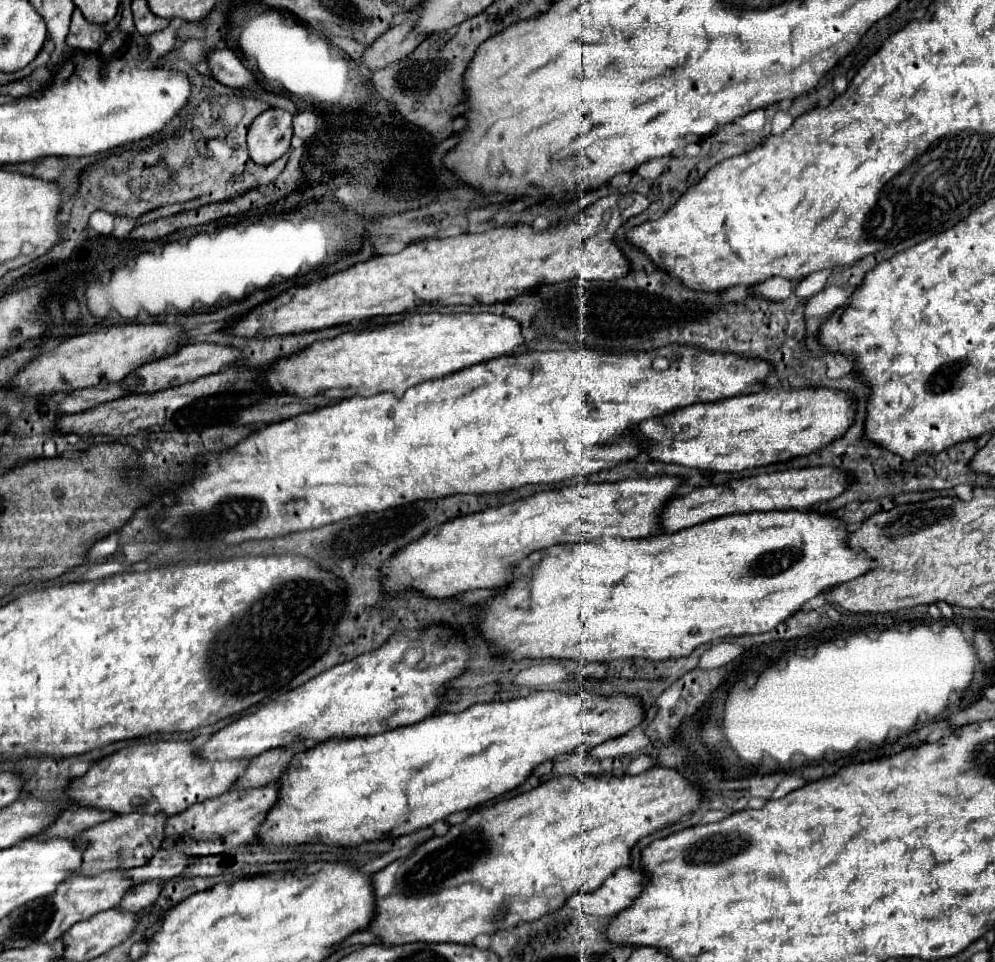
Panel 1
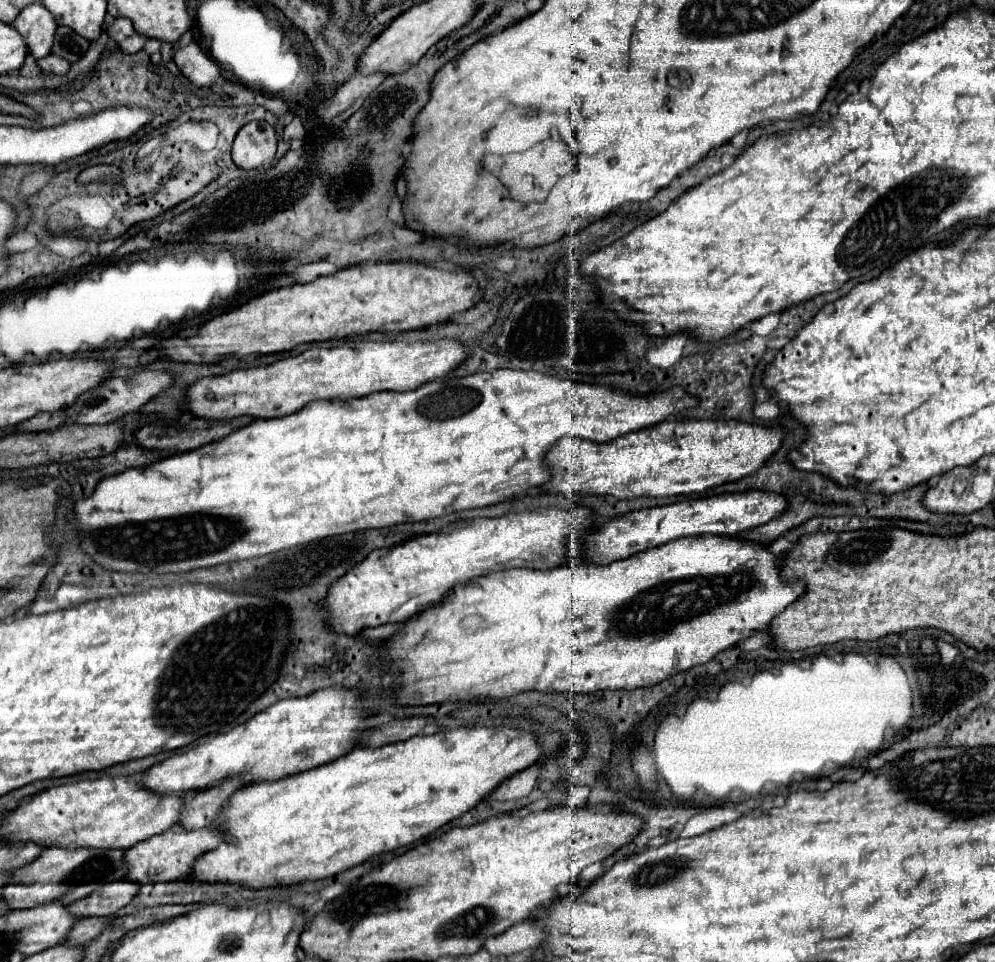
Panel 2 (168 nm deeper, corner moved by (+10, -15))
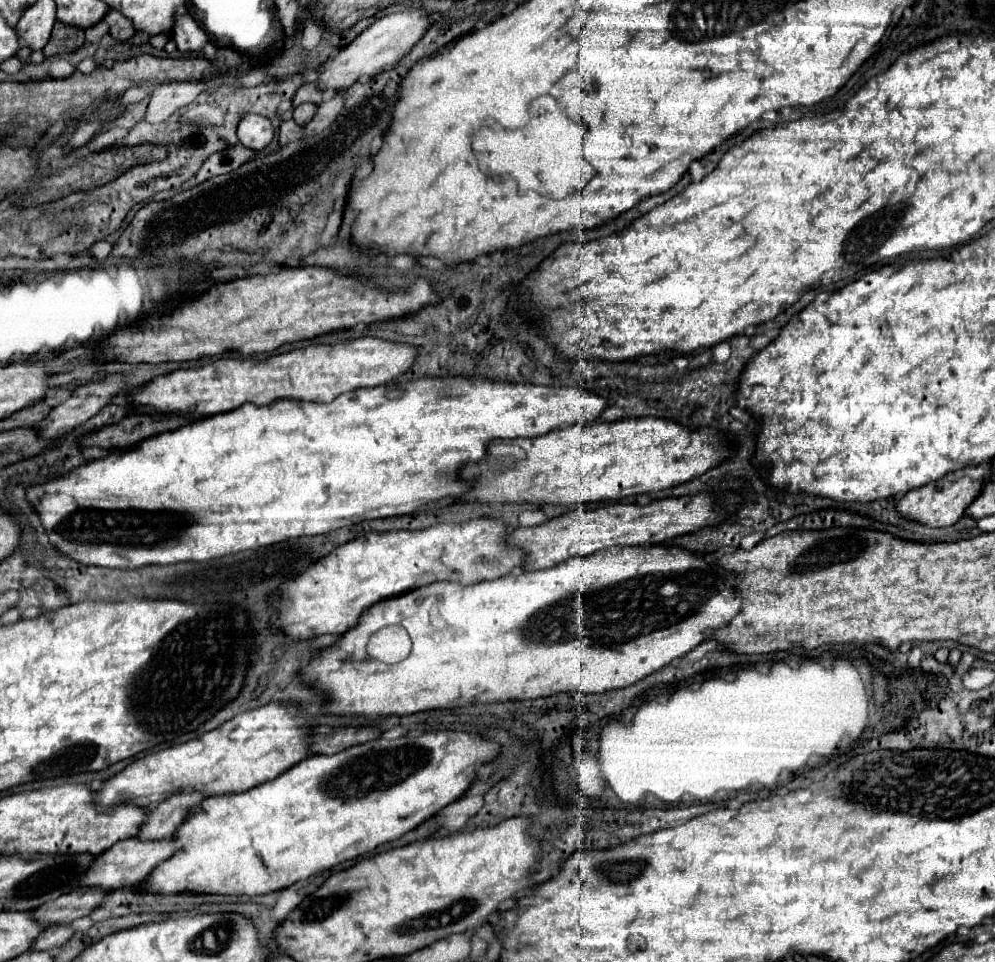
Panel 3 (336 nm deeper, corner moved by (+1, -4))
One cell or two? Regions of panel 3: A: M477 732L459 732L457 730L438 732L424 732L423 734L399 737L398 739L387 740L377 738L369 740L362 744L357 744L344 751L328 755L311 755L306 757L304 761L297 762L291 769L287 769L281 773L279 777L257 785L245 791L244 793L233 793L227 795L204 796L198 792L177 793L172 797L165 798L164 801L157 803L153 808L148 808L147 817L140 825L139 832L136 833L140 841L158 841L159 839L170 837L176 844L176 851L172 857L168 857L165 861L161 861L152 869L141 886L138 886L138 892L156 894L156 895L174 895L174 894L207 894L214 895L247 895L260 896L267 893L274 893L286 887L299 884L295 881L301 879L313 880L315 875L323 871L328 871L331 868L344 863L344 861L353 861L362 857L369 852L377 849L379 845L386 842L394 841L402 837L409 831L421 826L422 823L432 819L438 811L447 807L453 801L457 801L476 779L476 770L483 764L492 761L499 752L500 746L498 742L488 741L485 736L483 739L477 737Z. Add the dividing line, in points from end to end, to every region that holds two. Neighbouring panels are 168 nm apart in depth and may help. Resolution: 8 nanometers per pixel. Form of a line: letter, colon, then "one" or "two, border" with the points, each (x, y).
A: two, border (206, 797), (188, 811), (182, 823), (172, 833), (172, 837)

